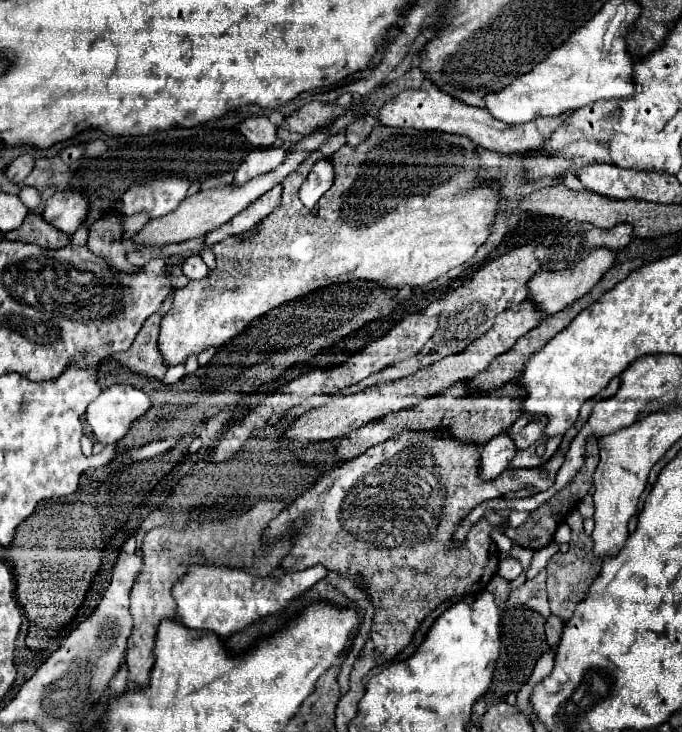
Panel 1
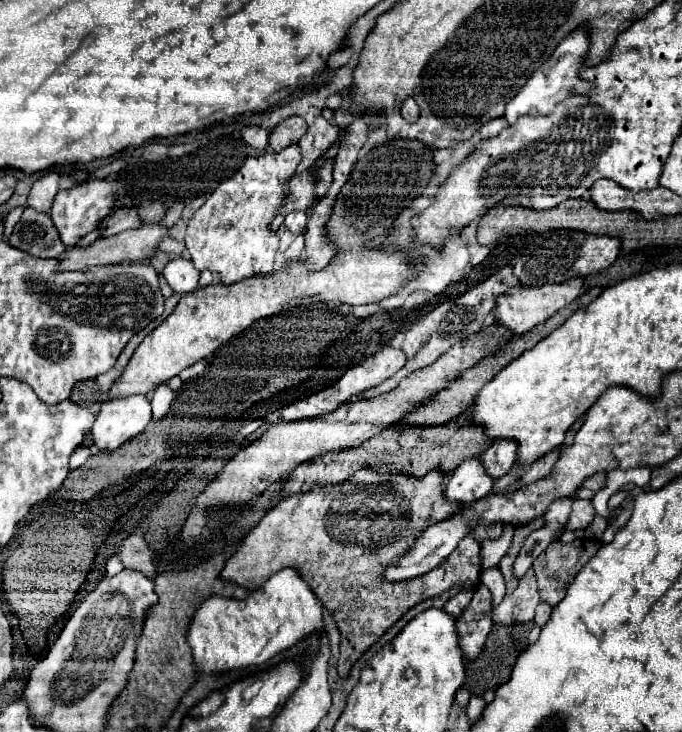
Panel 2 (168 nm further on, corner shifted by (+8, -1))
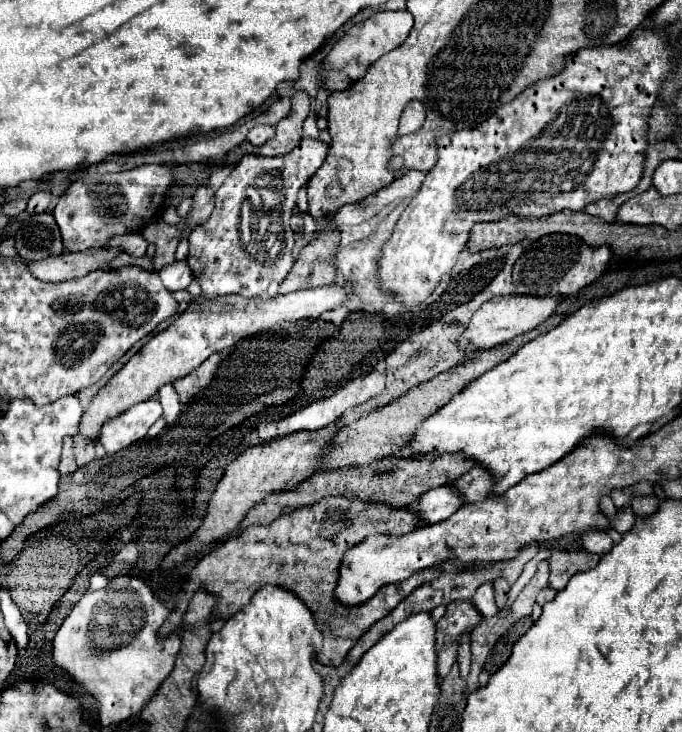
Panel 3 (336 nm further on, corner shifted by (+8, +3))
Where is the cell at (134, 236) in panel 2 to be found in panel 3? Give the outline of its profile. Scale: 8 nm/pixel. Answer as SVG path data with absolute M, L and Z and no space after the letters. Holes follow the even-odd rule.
M105 247L101 251L81 251L81 253L61 253L57 257L49 257L37 263L29 263L29 271L39 281L47 283L61 283L75 277L85 277L91 271L105 269L115 255L121 251L115 247Z

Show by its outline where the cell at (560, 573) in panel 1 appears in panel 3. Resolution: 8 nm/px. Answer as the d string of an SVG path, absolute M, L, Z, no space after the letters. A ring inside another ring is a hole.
M553 549L549 563L551 563L549 585L555 591L561 591L573 575L593 569L599 563L599 555L591 555L587 551L567 553L567 551L561 551L561 549Z

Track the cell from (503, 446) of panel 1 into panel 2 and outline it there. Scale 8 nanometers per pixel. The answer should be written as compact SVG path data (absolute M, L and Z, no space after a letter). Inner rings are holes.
M469 457L451 473L451 477L447 477L445 497L449 501L471 505L483 495L487 497L491 489L493 489L493 479L491 475L487 475L481 459Z

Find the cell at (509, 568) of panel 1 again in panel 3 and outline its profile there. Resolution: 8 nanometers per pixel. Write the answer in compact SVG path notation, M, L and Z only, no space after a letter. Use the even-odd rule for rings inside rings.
M489 583L481 585L475 595L473 595L473 605L475 609L483 615L483 617L493 617L497 615L497 605L495 605L495 599L493 599L493 587Z

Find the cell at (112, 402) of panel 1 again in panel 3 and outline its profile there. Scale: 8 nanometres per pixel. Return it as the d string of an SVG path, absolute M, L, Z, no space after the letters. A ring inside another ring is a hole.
M149 399L133 405L129 411L121 413L121 417L105 423L99 443L105 447L109 455L141 441L149 427L161 417L161 403L157 399Z

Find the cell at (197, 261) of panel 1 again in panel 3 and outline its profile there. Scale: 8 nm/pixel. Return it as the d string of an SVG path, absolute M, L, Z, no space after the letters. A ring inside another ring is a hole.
M175 261L167 267L163 267L159 271L159 277L163 281L163 285L169 289L169 291L181 291L181 289L187 289L189 283L193 281L193 275L189 275L189 265L185 261Z

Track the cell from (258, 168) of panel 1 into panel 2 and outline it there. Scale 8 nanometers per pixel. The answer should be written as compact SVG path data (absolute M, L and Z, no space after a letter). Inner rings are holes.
M289 145L279 153L269 151L259 157L249 157L233 177L223 181L209 195L209 199L195 211L185 235L191 261L199 271L217 271L219 279L229 285L255 273L271 273L279 267L279 243L267 225L273 221L277 203L285 197L285 183L293 177L299 161L301 153L297 145Z

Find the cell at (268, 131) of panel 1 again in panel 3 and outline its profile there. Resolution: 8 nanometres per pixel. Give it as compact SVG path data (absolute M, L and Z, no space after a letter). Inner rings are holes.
M257 125L249 131L247 141L253 143L255 147L261 147L263 143L267 143L271 137L275 135L275 125Z

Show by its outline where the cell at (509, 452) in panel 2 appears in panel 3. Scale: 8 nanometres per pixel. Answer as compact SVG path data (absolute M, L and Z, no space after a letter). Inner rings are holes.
M473 467L453 485L453 489L461 495L465 505L481 503L489 495L491 487L493 487L493 477L489 477L489 473L483 467Z

